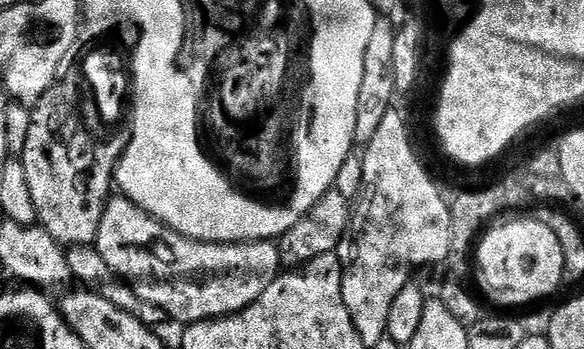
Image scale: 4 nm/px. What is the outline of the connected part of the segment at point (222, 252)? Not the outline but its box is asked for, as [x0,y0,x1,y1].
[94,194,282,326]

